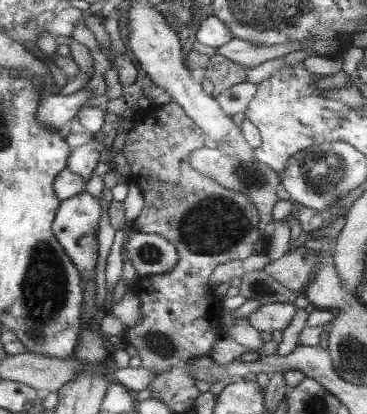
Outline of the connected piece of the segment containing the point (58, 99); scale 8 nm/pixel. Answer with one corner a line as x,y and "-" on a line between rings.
84,87
68,95
44,93
39,107
39,120
48,127
66,131
72,119
83,108
93,95

